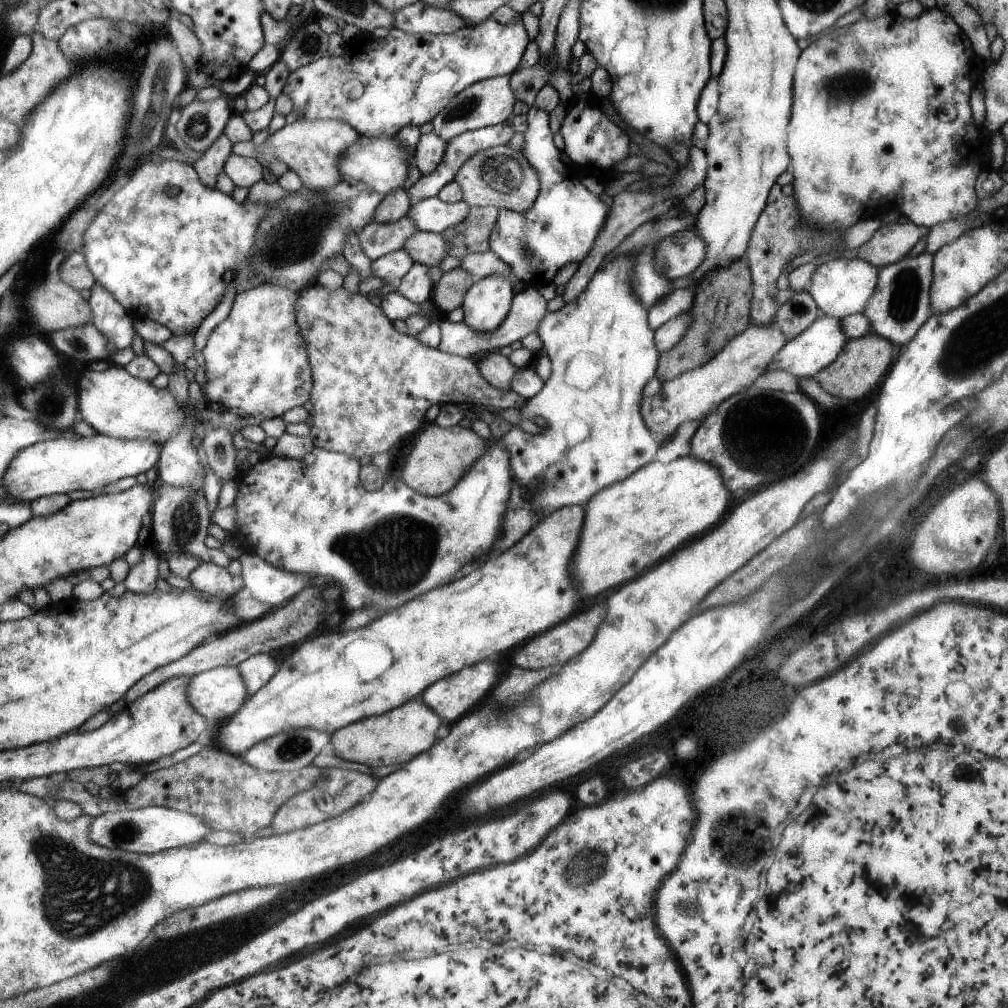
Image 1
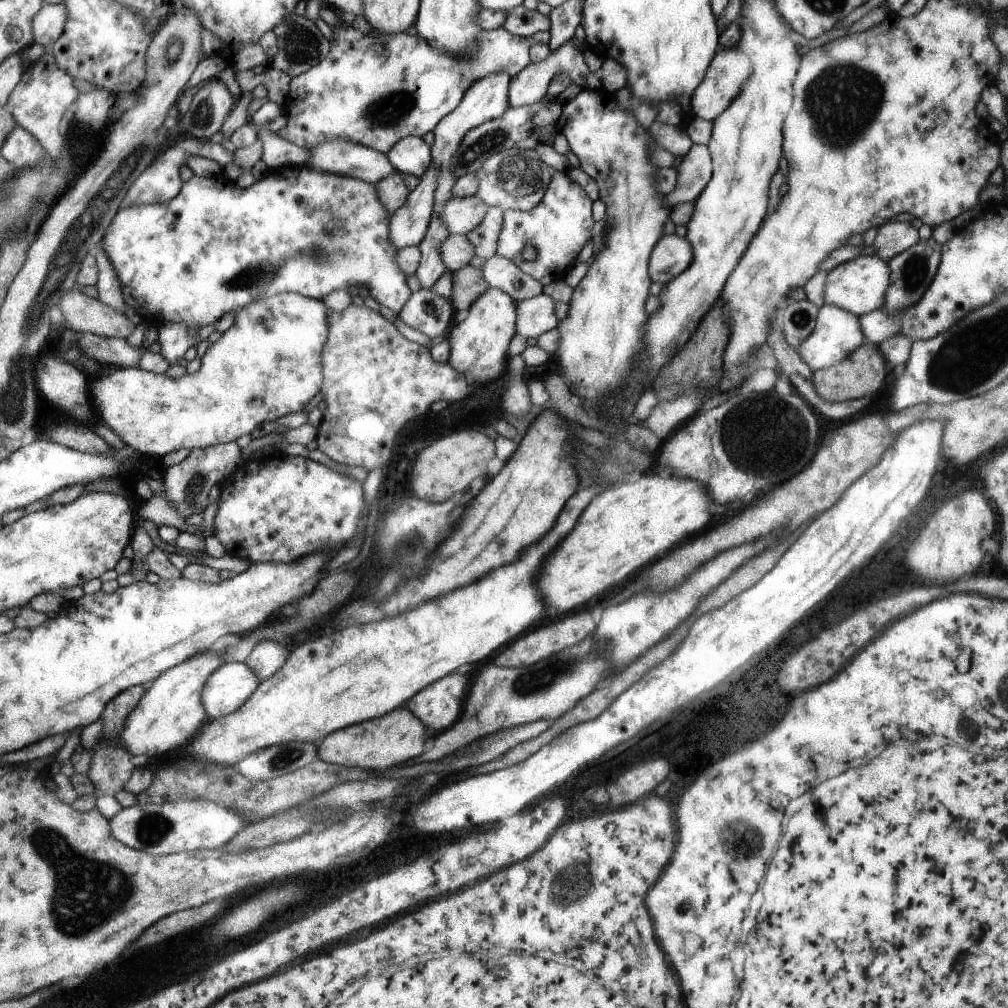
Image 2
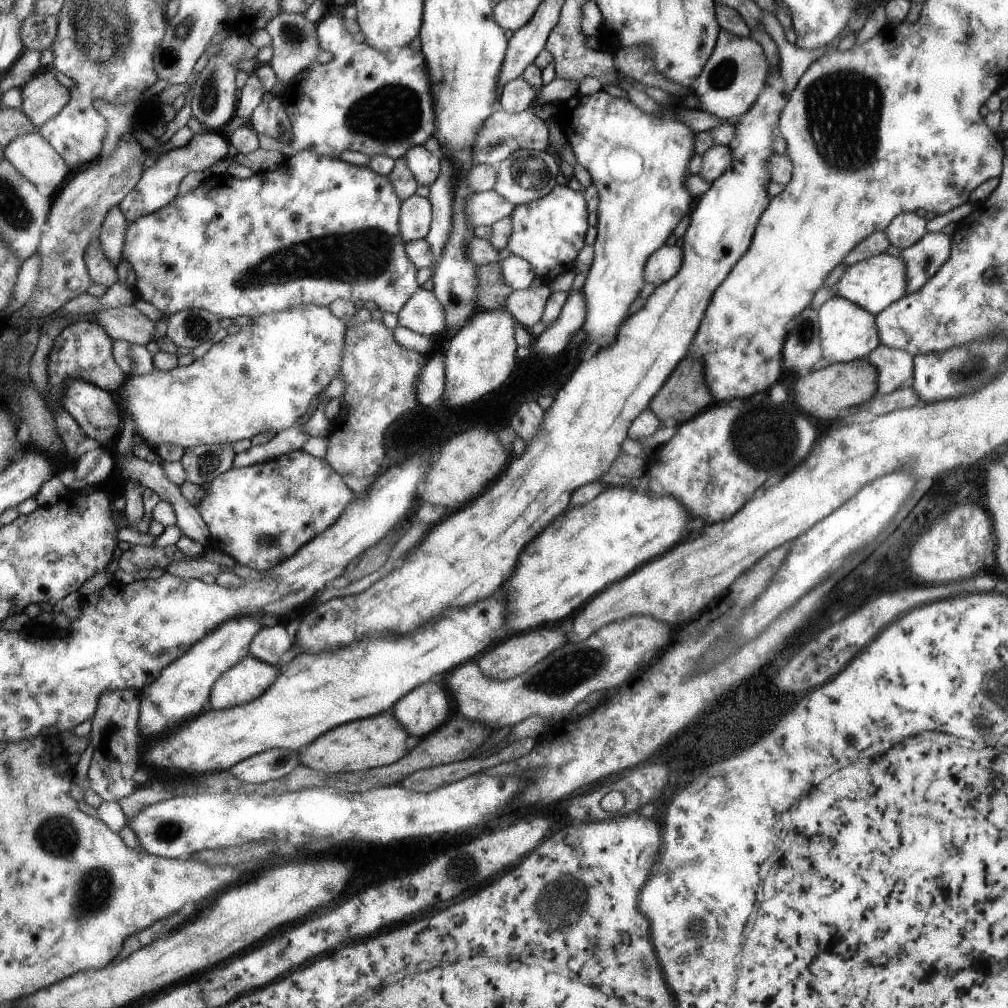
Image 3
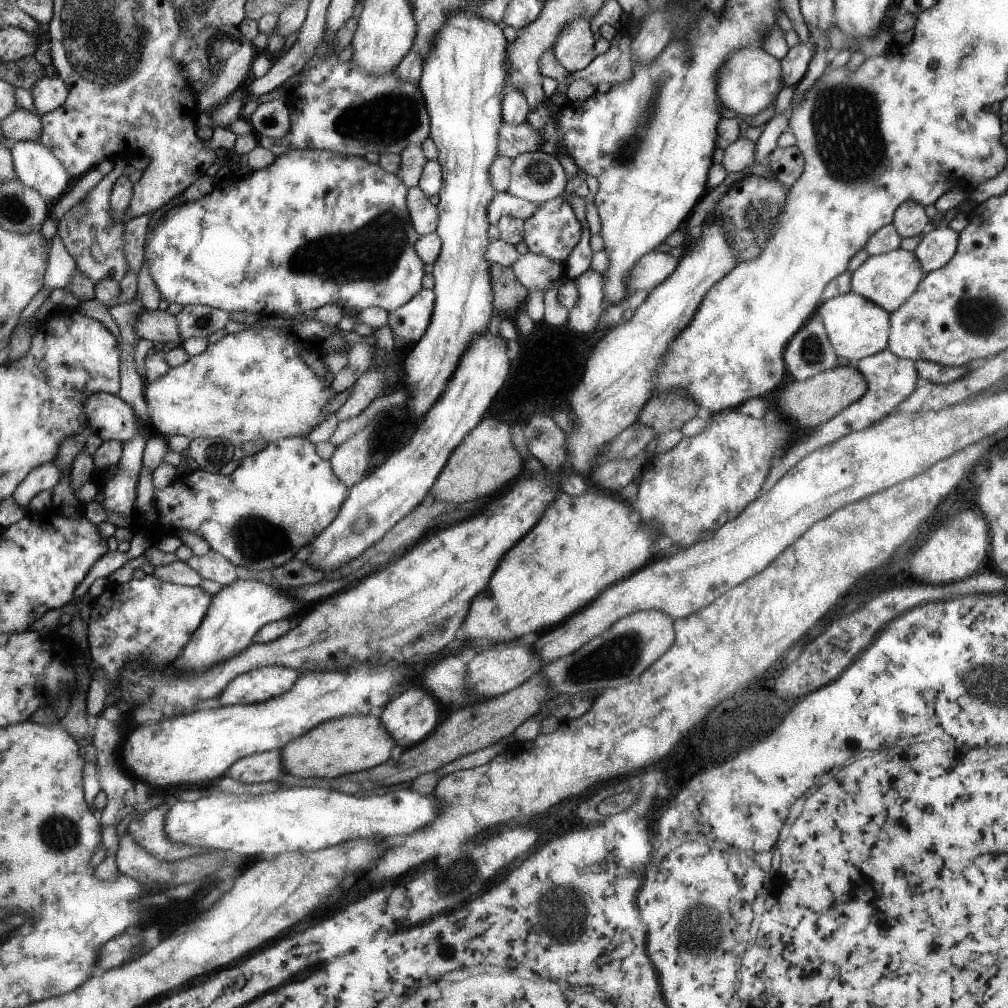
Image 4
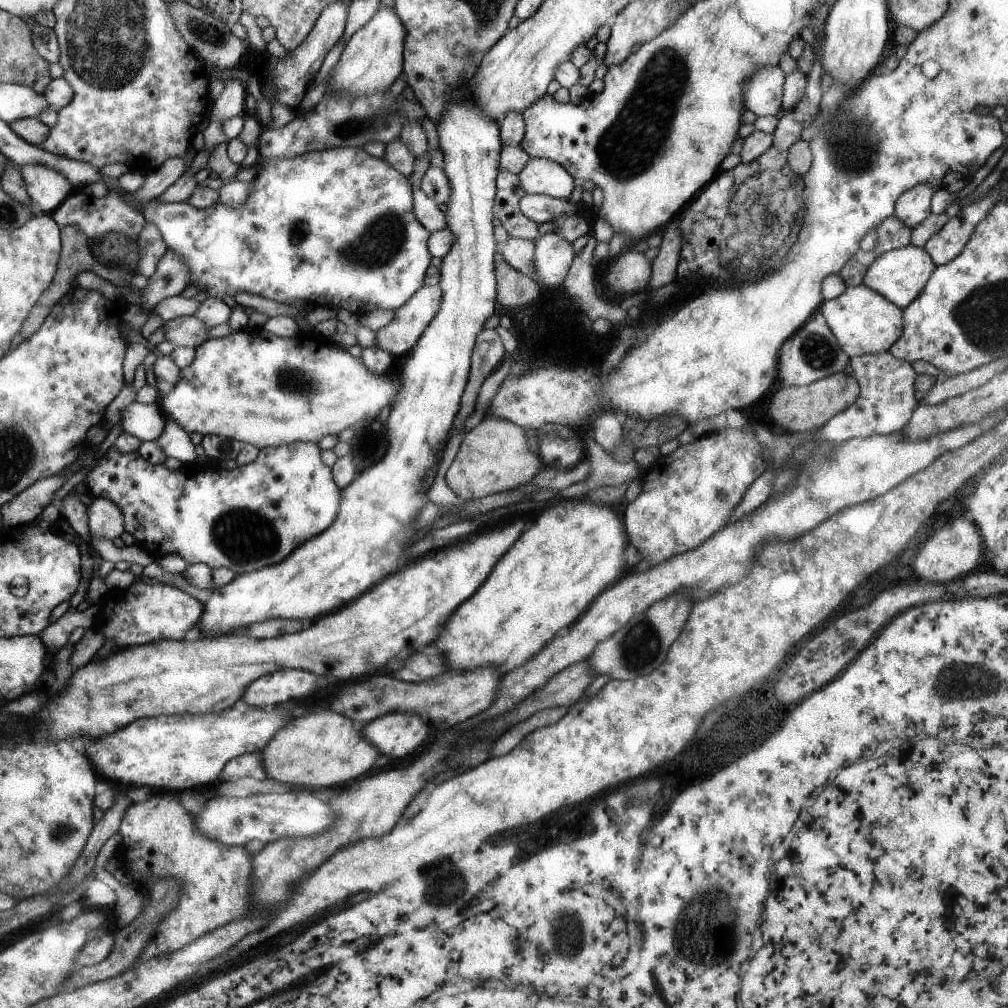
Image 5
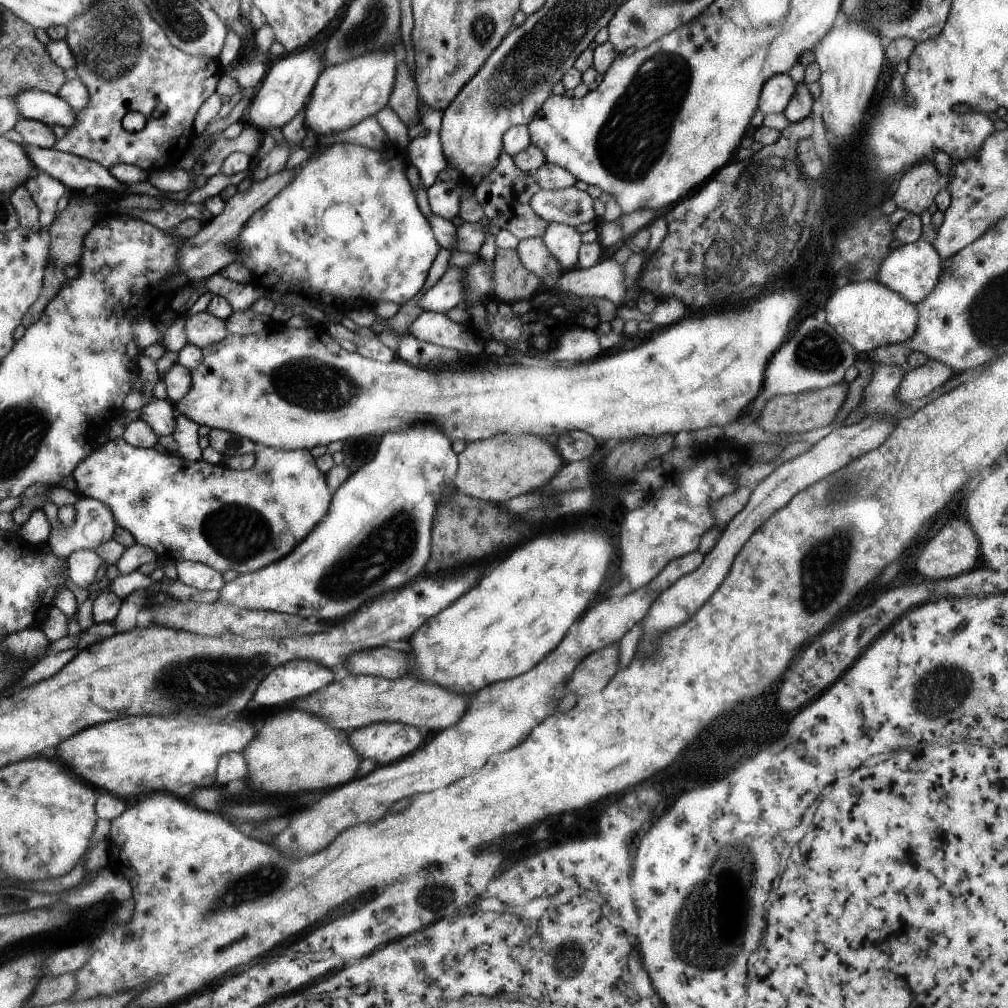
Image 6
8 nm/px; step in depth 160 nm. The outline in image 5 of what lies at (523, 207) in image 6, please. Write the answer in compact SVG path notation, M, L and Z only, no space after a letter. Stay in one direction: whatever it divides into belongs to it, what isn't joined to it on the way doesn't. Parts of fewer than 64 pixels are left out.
M498 168L497 189L494 195L493 216L507 232L508 237L533 240L537 236L537 224L527 220L517 208L523 194L515 174Z

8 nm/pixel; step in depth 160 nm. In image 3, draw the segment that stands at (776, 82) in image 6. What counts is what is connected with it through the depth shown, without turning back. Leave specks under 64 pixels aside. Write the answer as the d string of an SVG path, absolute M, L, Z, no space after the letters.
M720 29L713 52L702 72L698 74L692 91L699 99L699 110L717 118L737 118L757 100L761 89L766 85L766 78L771 72L769 63L759 44L749 37L738 37Z

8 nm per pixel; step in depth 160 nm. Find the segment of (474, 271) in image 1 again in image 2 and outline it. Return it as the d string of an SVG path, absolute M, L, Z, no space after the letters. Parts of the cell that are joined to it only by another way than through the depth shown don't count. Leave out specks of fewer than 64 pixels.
M495 254L486 258L480 269L490 287L502 290L515 301L522 301L541 293L542 283L519 270L511 259L504 256Z

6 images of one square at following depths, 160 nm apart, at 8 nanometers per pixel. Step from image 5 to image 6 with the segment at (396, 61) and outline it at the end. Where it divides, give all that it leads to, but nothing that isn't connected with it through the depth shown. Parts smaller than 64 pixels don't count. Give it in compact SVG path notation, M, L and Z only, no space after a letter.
M391 47L375 49L327 67L315 82L311 98L303 107L303 128L311 129L315 136L327 136L365 121L388 104L396 76L397 62Z

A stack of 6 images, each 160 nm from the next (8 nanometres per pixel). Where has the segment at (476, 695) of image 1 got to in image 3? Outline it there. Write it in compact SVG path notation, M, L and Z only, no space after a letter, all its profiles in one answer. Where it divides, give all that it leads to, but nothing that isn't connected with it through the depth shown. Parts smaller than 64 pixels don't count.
M429 680L399 697L390 706L390 712L407 730L408 736L420 740L445 724L447 716L451 714L449 702L447 690L434 680Z

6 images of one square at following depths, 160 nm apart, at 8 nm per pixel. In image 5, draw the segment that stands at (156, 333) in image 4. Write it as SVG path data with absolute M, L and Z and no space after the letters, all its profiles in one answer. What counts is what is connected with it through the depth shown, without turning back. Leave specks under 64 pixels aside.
M179 316L165 321L162 327L165 339L175 347L192 347L197 350L209 339L210 330L206 323L195 316Z

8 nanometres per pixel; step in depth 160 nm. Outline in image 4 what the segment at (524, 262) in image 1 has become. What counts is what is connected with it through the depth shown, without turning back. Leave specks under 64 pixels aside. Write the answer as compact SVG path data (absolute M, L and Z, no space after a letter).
M569 196L555 197L553 200L538 203L532 215L523 222L522 241L527 245L528 252L543 255L562 264L581 236L581 225L571 209Z

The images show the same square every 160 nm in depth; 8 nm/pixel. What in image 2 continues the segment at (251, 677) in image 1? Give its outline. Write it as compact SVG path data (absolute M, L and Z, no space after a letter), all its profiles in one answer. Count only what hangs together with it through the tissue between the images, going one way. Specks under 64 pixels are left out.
M261 639L252 648L244 662L262 682L283 666L289 653L281 640Z

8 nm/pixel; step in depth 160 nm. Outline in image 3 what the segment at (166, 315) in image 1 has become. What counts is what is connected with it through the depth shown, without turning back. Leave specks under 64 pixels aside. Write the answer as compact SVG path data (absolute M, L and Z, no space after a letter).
M303 149L284 159L274 171L253 173L246 179L238 179L227 174L206 178L191 193L179 196L162 209L130 223L127 227L123 257L129 260L137 274L135 288L141 298L170 317L182 310L199 309L208 310L218 318L256 317L265 313L285 311L298 304L327 307L330 302L337 299L352 303L373 301L382 314L384 312L391 314L401 309L417 288L416 266L406 254L405 242L398 225L401 202L390 179L377 174L371 167L345 163L337 156L316 155L314 151Z

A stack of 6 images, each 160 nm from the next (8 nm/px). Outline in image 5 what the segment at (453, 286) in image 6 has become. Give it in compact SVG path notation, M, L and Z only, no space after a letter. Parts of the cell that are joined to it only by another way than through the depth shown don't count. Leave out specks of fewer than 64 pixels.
M438 285L423 286L409 301L393 311L393 320L374 332L376 347L393 356L406 356L439 310Z

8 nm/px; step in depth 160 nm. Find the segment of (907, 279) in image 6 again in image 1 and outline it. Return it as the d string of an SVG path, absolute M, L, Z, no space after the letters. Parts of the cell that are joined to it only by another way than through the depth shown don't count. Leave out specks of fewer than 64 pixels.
M833 259L815 269L805 290L811 295L821 314L838 319L849 317L866 308L867 301L877 288L878 272L878 267L861 259Z

